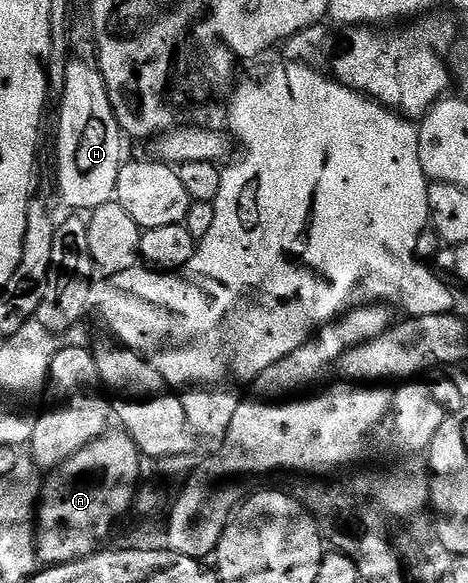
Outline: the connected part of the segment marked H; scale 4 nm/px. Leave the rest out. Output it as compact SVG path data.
M88 28L72 30L71 53L66 63L66 86L59 96L61 118L57 121L57 193L69 208L66 210L92 211L114 200L123 164L123 134L101 69L97 66L97 45Z

